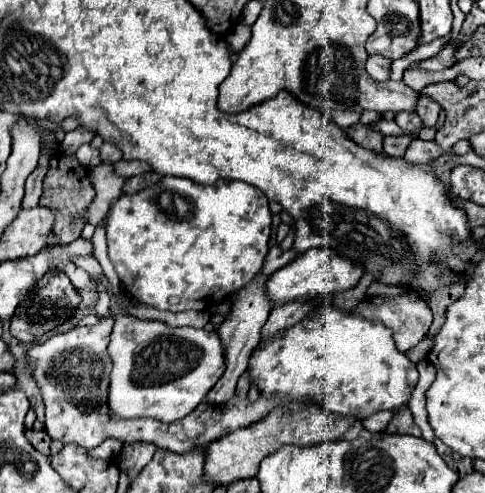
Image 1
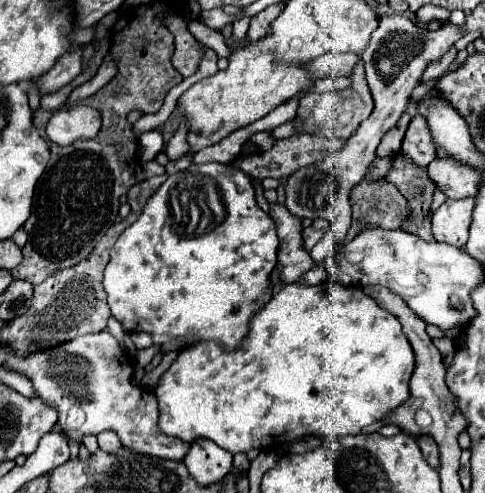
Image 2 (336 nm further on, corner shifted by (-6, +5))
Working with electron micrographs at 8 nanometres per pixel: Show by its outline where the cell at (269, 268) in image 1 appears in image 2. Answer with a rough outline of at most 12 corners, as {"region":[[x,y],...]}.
{"region":[[315,228],[303,230],[307,252],[321,240],[323,232]]}

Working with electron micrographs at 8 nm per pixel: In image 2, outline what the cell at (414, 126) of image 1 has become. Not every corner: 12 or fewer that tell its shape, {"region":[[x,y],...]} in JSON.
{"region":[[415,116],[403,138],[403,152],[427,166],[437,158],[423,118]]}

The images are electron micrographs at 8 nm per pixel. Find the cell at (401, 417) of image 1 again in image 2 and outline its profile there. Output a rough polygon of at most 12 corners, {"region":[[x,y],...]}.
{"region":[[417,436],[423,458],[439,468],[439,448],[431,436]]}

